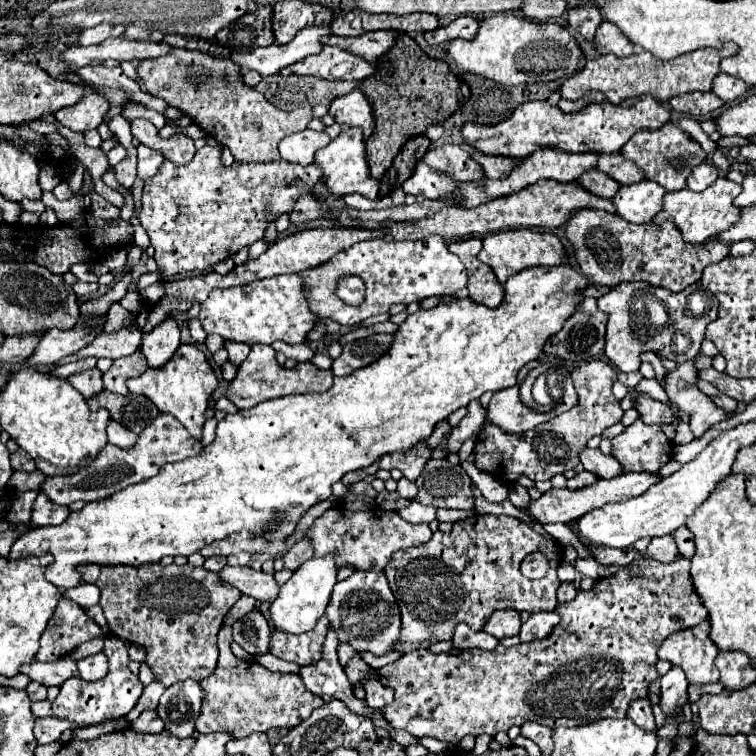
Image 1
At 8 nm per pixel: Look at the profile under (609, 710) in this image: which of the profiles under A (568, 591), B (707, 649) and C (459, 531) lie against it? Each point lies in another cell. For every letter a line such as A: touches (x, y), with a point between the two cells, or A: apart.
A: touches (569, 601)
B: touches (676, 633)
C: touches (415, 649)

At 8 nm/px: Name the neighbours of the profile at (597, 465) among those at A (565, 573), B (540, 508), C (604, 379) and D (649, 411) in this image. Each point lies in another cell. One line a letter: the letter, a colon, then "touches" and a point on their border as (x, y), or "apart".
A: apart
B: touches (611, 478)
C: touches (580, 453)
D: apart

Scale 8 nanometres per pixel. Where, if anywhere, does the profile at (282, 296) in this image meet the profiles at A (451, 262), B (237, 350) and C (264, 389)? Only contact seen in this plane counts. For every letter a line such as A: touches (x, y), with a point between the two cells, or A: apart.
A: touches (307, 298)
B: touches (239, 342)
C: touches (260, 343)

